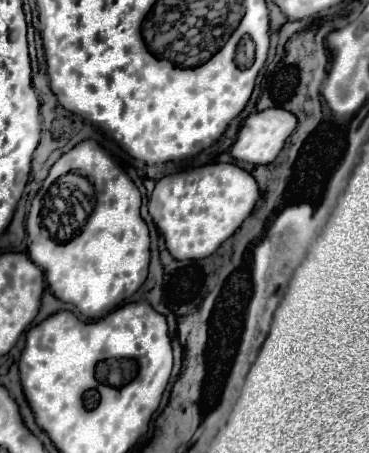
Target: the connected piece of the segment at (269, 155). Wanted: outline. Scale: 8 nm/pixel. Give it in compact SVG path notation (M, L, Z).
M269 108L249 116L239 130L231 156L249 164L271 164L297 126L297 118L283 108Z

